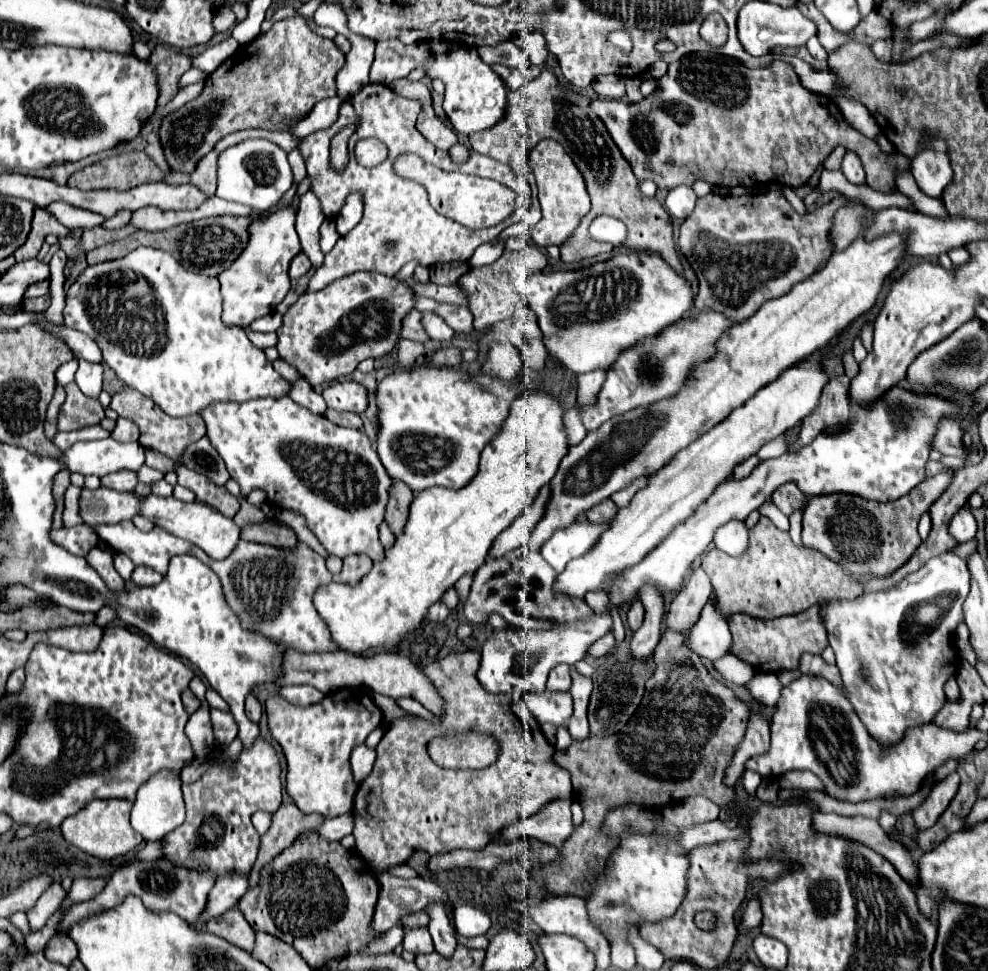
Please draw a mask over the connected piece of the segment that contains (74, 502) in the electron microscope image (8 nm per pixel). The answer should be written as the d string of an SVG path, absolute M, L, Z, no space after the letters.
M70 487L64 499L64 527L74 527L84 523L80 517L80 487Z

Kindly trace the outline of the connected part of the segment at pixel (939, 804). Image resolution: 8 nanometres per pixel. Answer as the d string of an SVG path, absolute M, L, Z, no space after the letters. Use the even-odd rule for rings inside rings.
M952 773L944 781L936 783L930 789L928 797L910 813L912 819L914 819L914 823L916 823L916 827L920 831L930 829L938 821L938 817L946 811L946 807L950 805L950 801L954 799L954 795L958 791L958 783L960 783L958 773Z

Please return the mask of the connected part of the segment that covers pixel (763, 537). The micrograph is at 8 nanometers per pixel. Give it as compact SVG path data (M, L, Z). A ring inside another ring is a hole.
M770 519L760 521L748 531L750 545L740 557L730 557L718 549L708 551L702 557L702 569L712 581L712 589L718 597L718 609L724 615L748 613L760 619L776 619L782 615L796 615L812 605L818 605L822 597L852 599L864 593L864 587L850 575L824 557L816 549L796 547L788 533L772 525Z

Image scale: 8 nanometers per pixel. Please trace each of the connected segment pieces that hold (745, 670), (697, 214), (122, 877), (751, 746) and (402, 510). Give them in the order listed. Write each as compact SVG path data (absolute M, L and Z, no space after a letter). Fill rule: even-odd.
M724 655L722 659L716 659L714 667L728 685L744 685L746 681L750 681L752 673L756 673L752 665L744 665L734 655Z
M778 183L768 193L758 195L706 195L698 199L694 213L682 223L678 245L682 255L688 253L690 265L696 269L700 291L694 299L692 317L706 305L716 309L730 321L744 321L756 309L772 299L788 293L794 283L804 281L822 269L830 255L830 231L838 209L850 201L840 195L830 203L816 207L814 221L798 215L782 197ZM722 281L722 299L716 285Z
M154 859L154 861L132 861L124 867L120 867L106 883L106 887L102 889L102 893L98 893L94 899L84 901L74 905L66 915L64 921L60 925L60 931L68 931L68 925L72 925L74 921L80 921L82 917L88 917L92 913L100 913L104 909L112 909L116 905L120 905L120 899L124 899L126 895L136 895L144 901L144 905L156 913L160 911L172 911L176 915L180 915L182 919L186 919L190 925L200 925L200 929L204 927L202 923L202 913L206 909L208 903L208 893L214 887L214 883L218 881L216 873L212 873L210 869L188 869L182 865L176 865L172 861L166 859Z
M760 713L750 715L746 737L740 743L740 747L732 759L732 765L728 767L728 777L724 779L726 785L734 785L740 779L740 775L744 773L744 763L748 761L748 757L760 755L760 753L764 753L764 749L768 749L768 737L770 737L768 721Z
M394 479L390 501L388 501L388 509L386 509L386 523L388 523L390 531L396 537L404 531L404 525L406 525L406 519L408 519L408 509L410 509L412 499L414 499L414 495L408 489L408 485L404 485L402 481L396 481Z

